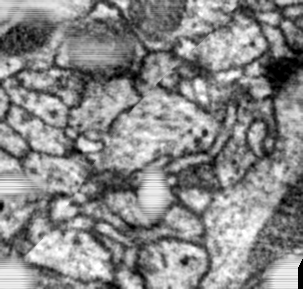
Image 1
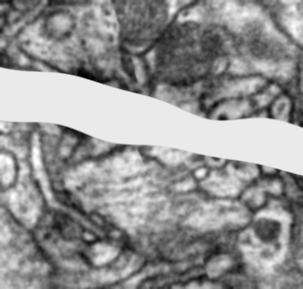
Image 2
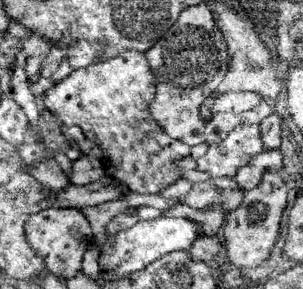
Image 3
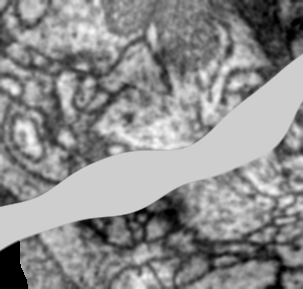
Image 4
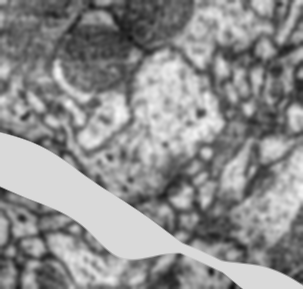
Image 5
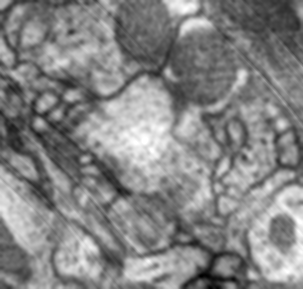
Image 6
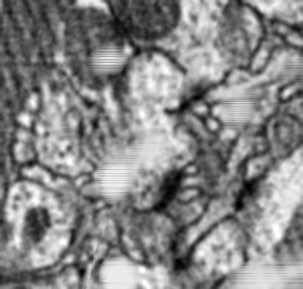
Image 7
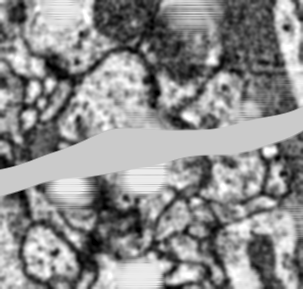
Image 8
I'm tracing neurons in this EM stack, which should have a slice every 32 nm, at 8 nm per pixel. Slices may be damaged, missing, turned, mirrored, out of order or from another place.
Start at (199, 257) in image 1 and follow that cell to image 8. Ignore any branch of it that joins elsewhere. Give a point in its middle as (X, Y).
(46, 256)

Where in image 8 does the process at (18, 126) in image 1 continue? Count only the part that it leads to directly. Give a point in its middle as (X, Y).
(239, 175)

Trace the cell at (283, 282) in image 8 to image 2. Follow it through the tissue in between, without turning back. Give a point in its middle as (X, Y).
(264, 246)

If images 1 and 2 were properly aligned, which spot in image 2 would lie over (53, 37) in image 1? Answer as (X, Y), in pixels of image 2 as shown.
(231, 45)

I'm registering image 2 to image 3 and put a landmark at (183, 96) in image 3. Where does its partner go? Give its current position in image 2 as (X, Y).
(184, 90)

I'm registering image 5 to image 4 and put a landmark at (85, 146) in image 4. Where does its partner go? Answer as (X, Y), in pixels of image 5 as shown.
(237, 140)

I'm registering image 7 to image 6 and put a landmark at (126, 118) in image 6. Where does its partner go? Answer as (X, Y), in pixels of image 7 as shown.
(157, 134)

